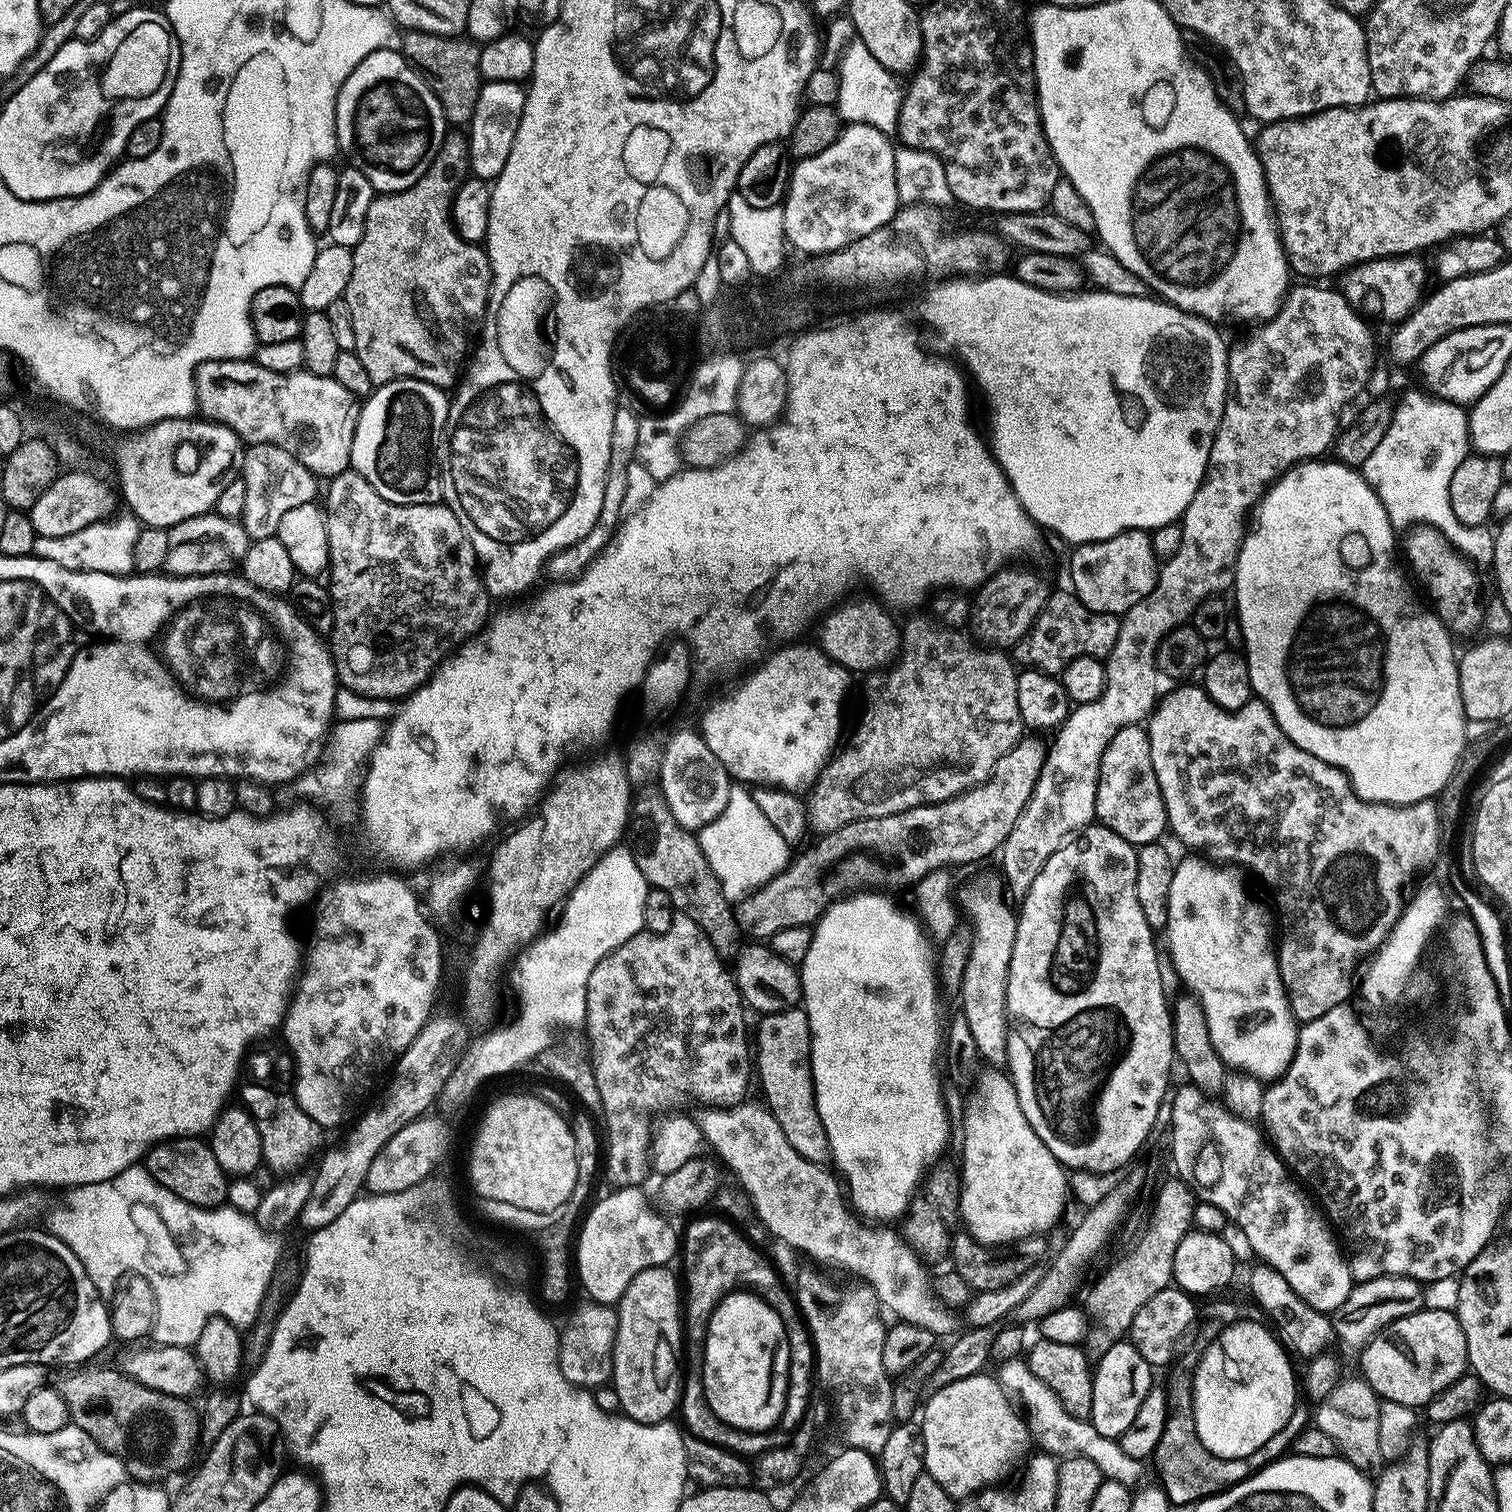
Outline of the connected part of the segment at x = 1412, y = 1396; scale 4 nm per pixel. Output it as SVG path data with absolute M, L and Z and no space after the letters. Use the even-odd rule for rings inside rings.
M1427 1306L1420 1309L1419 1312L1410 1314L1409 1316L1399 1316L1392 1324L1386 1325L1367 1345L1362 1348L1359 1353L1360 1368L1362 1371L1362 1378L1365 1382L1376 1391L1377 1396L1381 1401L1389 1400L1390 1402L1402 1402L1402 1406L1410 1406L1411 1408L1420 1410L1423 1409L1438 1393L1446 1390L1446 1386L1450 1386L1460 1376L1465 1375L1469 1371L1468 1367L1468 1351L1466 1350L1466 1334L1462 1330L1459 1318L1456 1317L1455 1311L1447 1312L1446 1310L1434 1310Z

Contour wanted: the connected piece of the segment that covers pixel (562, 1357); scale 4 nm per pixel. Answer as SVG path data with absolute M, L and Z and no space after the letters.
M584 1302L576 1312L572 1325L565 1332L559 1333L560 1353L558 1362L562 1370L562 1378L570 1382L574 1388L597 1390L607 1385L612 1378L612 1351L616 1345L618 1318L616 1308L595 1302Z

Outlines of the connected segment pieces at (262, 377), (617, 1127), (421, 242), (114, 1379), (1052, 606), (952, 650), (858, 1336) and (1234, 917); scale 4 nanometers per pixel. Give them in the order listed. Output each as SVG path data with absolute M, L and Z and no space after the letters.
M255 359L208 360L197 368L197 403L207 419L225 424L234 430L245 445L274 443L288 450L317 478L331 478L349 471L352 463L354 430L360 417L357 397L331 376L319 376L307 370L298 372L275 372L257 364Z
M676 914L676 917L672 920L672 925L669 926L665 932L660 932L655 936L651 930L645 930L639 932L634 938L630 938L622 946L618 946L614 951L609 954L609 956L603 956L598 962L598 966L594 966L594 970L590 974L590 982L586 986L586 1018L584 1019L584 1024L586 1029L588 1028L588 1036L590 1039L596 1043L596 1064L594 1063L594 1071L596 1073L596 1080L598 1084L599 1093L601 1098L598 1101L598 1107L604 1111L604 1124L602 1120L602 1128L608 1131L608 1140L606 1136L606 1160L608 1156L608 1180L612 1183L612 1186L616 1188L635 1188L637 1186L643 1185L643 1180L647 1178L648 1174L650 1175L650 1163L649 1163L649 1141L650 1141L650 1119L648 1120L648 1112L652 1112L660 1104L660 1096L668 1096L671 1092L689 1092L692 1096L697 1096L701 1101L699 1102L704 1106L731 1106L734 1104L739 1104L745 1099L744 1096L748 1092L748 1083L753 1083L754 1080L754 1056L750 1051L750 1024L744 1021L744 1012L746 1013L746 1005L743 1000L740 999L740 991L736 989L736 981L734 979L733 973L730 971L729 965L728 968L726 965L720 961L720 956L716 953L717 945L714 943L712 937L707 936L705 932L700 930L700 927L695 924L689 916L683 914Z
M448 134L445 135L444 143L440 145L436 157L430 162L430 166L422 174L422 178L418 178L418 182L414 182L414 186L401 192L386 192L377 195L370 202L370 210L366 210L366 226L362 238L352 249L354 270L350 274L350 282L346 286L342 299L346 302L346 306L350 306L350 322L354 322L355 352L362 360L362 365L366 366L373 385L379 386L389 384L392 380L414 378L415 380L425 380L445 390L452 390L457 387L458 381L461 379L462 365L465 363L474 341L482 331L484 313L488 311L488 295L492 293L492 267L488 261L487 251L480 244L470 244L467 240L463 240L456 233L456 228L452 224L452 200L461 184L469 179L469 176L467 139L463 135Z
M76 1366L58 1381L60 1394L66 1406L71 1423L80 1428L90 1438L94 1438L101 1448L114 1452L123 1458L128 1471L137 1480L155 1481L156 1472L180 1472L188 1464L192 1451L198 1448L200 1438L200 1418L197 1409L192 1409L187 1399L170 1394L162 1394L158 1390L150 1390L150 1386L142 1386L142 1382L134 1382L124 1375L119 1367L88 1368L92 1366Z
M1071 590L1053 591L1032 628L1014 646L1015 663L1028 670L1059 677L1064 668L1074 662L1074 658L1108 657L1110 650L1114 650L1114 642L1118 642L1120 622L1121 617L1115 612L1090 610Z
M935 619L912 620L902 628L902 643L898 653L898 659L887 669L888 677L880 684L880 689L876 692L876 697L868 704L868 709L864 712L864 717L856 724L856 729L852 732L852 737L848 740L848 745L844 749L837 751L824 765L820 775L816 777L815 784L811 785L806 796L806 813L808 815L808 827L816 834L831 832L834 828L841 828L855 820L869 820L870 818L882 818L890 814L905 812L918 806L927 804L942 804L947 800L953 800L956 796L969 792L976 788L983 781L992 777L994 766L1009 750L1014 747L1025 735L1026 729L1024 720L1018 710L1018 668L1011 659L1008 660L1003 651L992 646L985 646L983 643L975 644L968 636L963 636L963 631L945 627L944 624Z
M816 1268L802 1269L796 1276L796 1288L794 1284L796 1305L804 1315L804 1321L808 1324L808 1333L812 1335L812 1347L816 1349L815 1371L819 1379L821 1376L826 1383L832 1384L833 1390L840 1395L840 1412L848 1423L847 1447L879 1454L882 1446L886 1446L886 1441L890 1438L894 1427L892 1418L894 1380L886 1370L886 1366L882 1366L882 1342L886 1331L886 1324L880 1321L882 1305L871 1286L865 1284L863 1280L848 1278L845 1284L839 1284L838 1281L823 1276L819 1272L821 1269Z
M1188 854L1174 870L1168 899L1168 946L1172 950L1172 964L1184 979L1187 988L1206 1014L1210 1042L1225 1065L1271 1082L1290 1066L1296 1053L1298 1021L1292 1017L1288 995L1280 977L1280 961L1274 951L1274 936L1268 933L1268 912L1248 897L1244 884L1226 866L1207 862L1199 855Z

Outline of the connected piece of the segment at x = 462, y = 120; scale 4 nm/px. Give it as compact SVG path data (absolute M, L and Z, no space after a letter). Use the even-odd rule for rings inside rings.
M415 30L403 33L402 55L424 79L427 91L430 90L436 95L436 100L444 111L443 119L449 125L452 123L467 126L472 123L474 106L478 106L478 94L482 83L480 49L481 45L464 34L443 36Z

